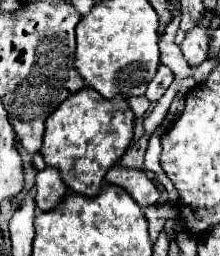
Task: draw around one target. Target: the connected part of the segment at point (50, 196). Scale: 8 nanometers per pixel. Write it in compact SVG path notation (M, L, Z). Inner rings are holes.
M46 166L42 172L36 176L36 206L42 212L54 210L58 202L64 200L68 188L60 178L60 172L52 166Z

